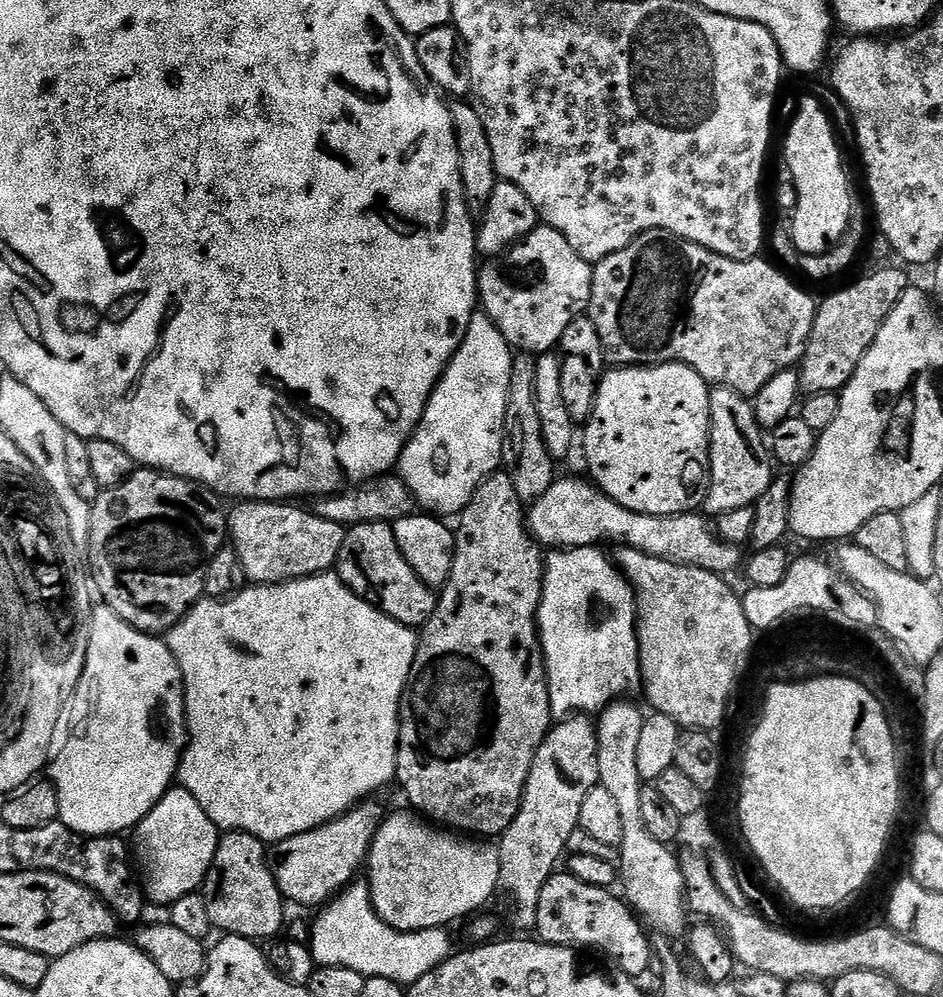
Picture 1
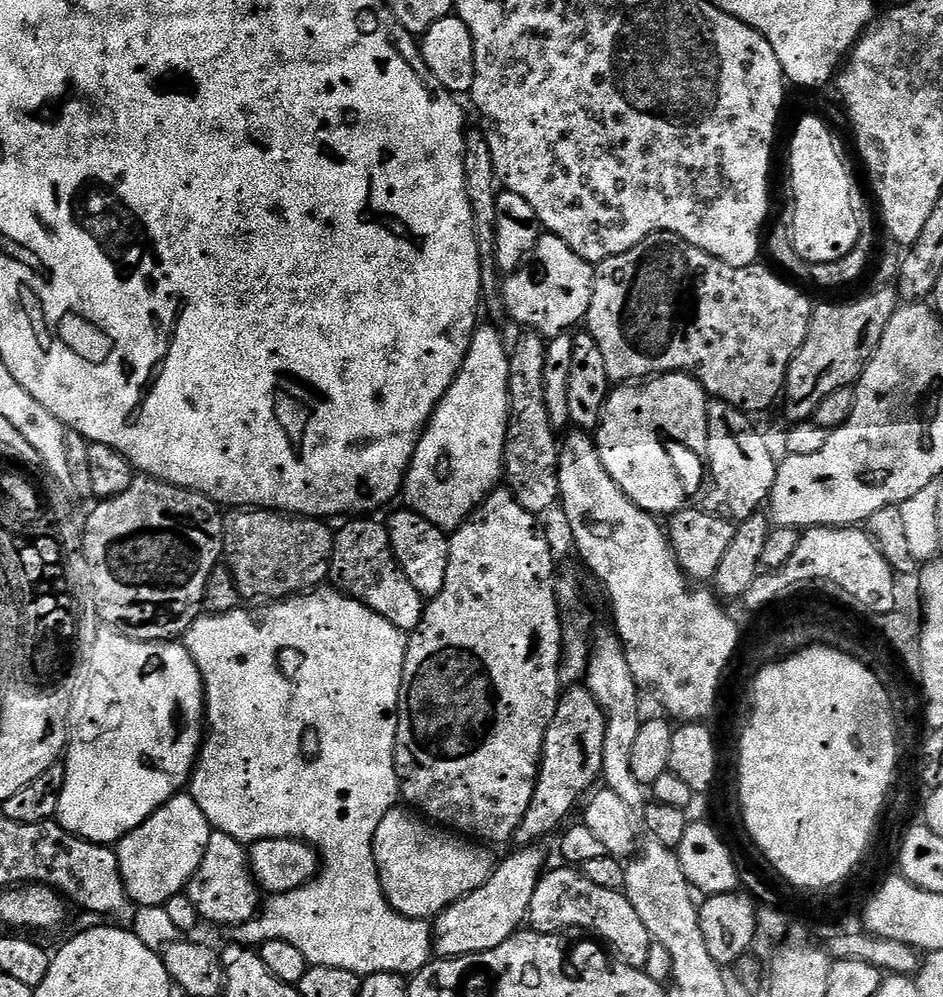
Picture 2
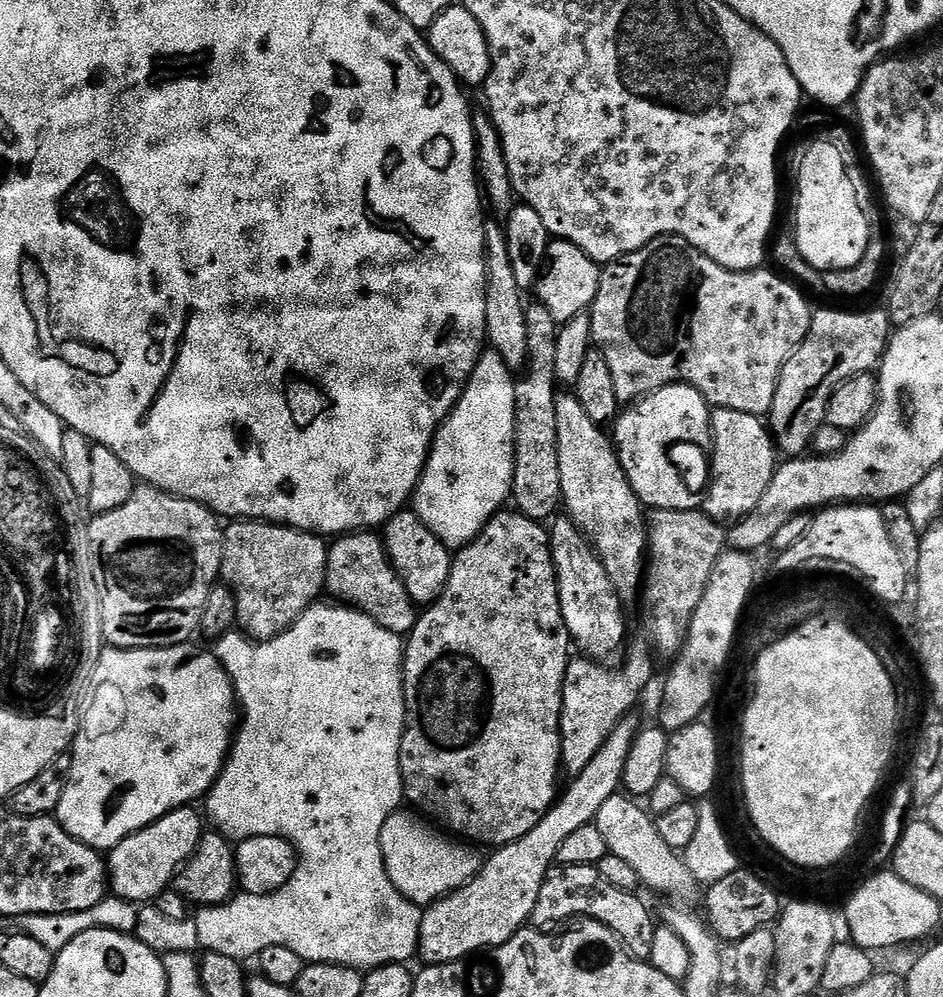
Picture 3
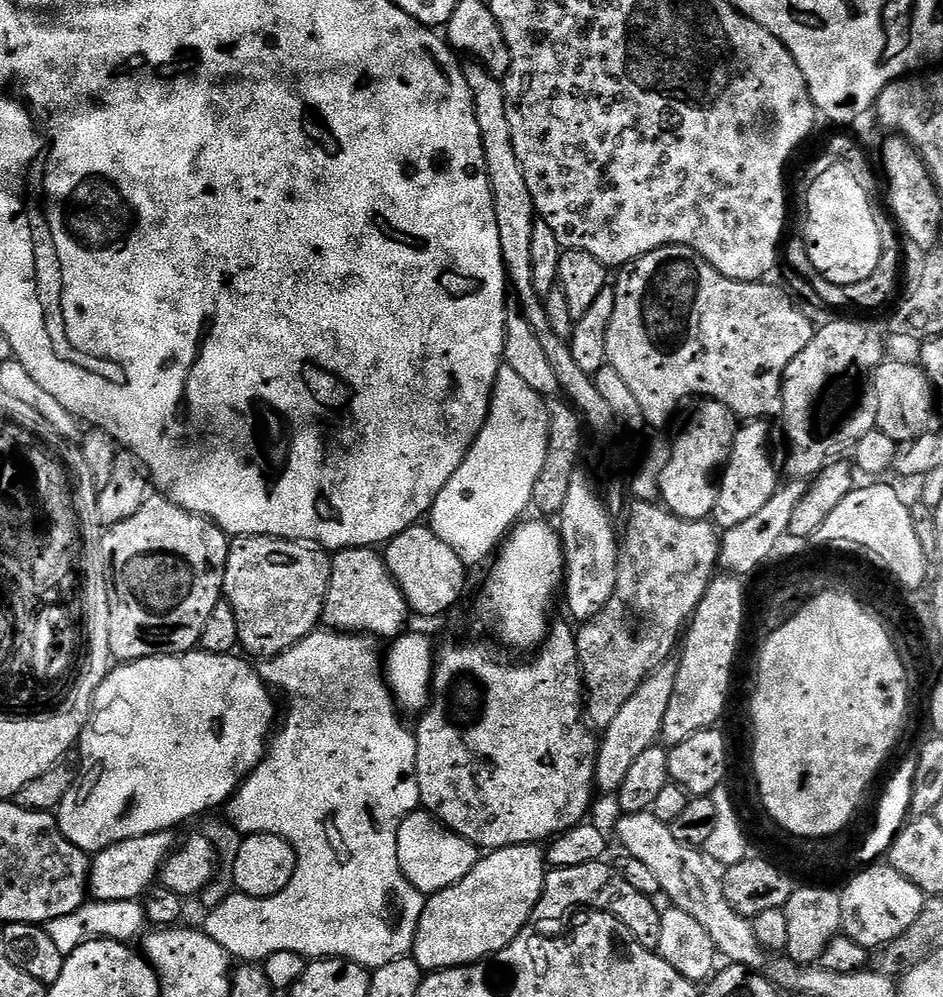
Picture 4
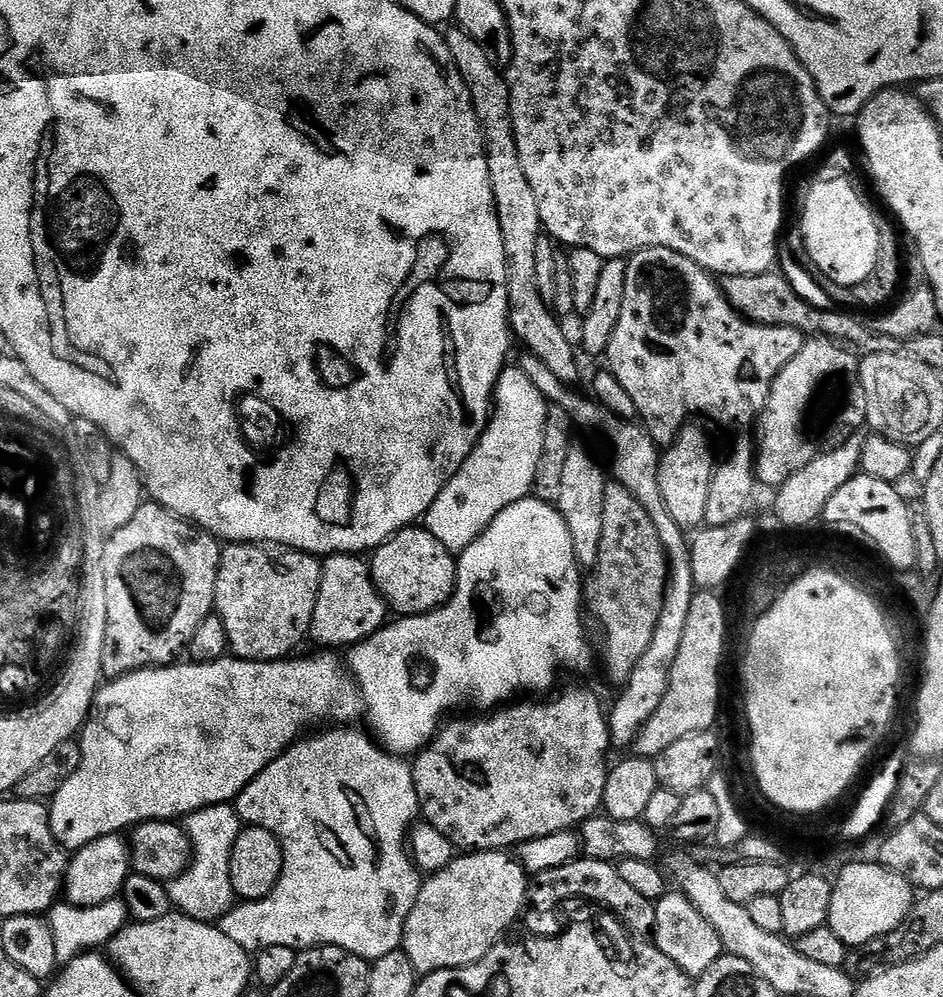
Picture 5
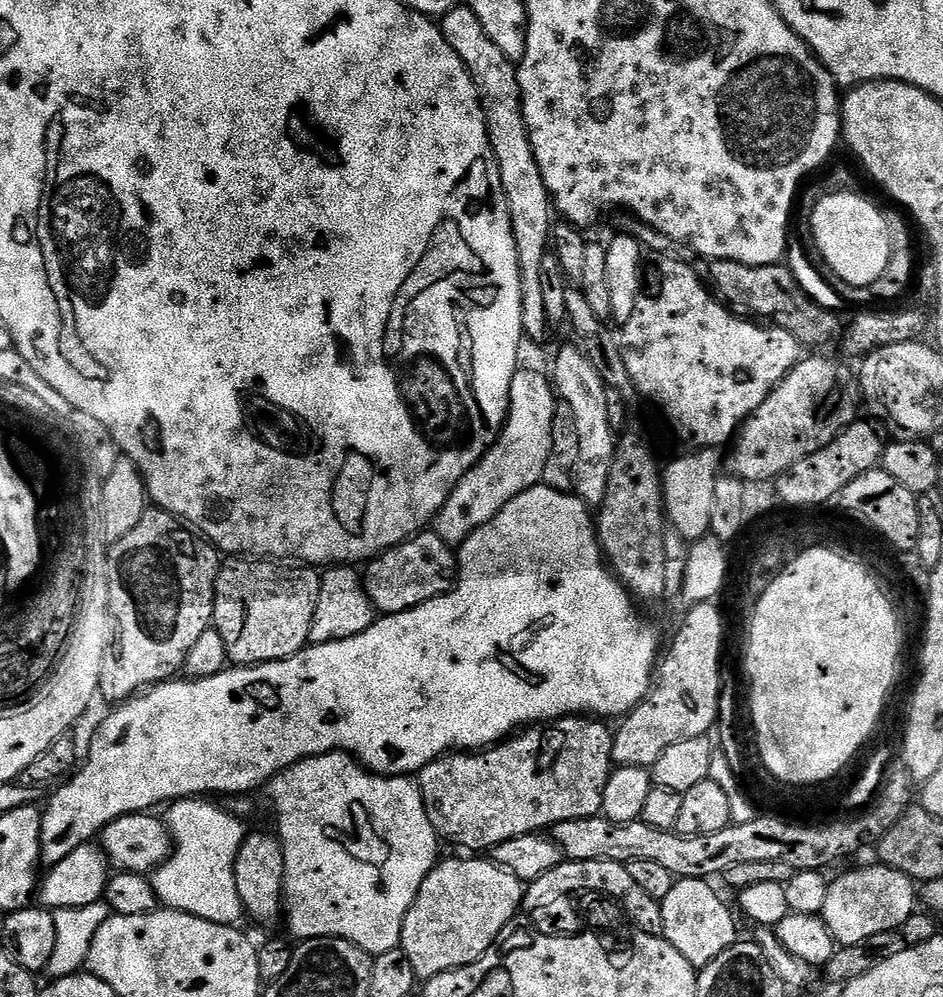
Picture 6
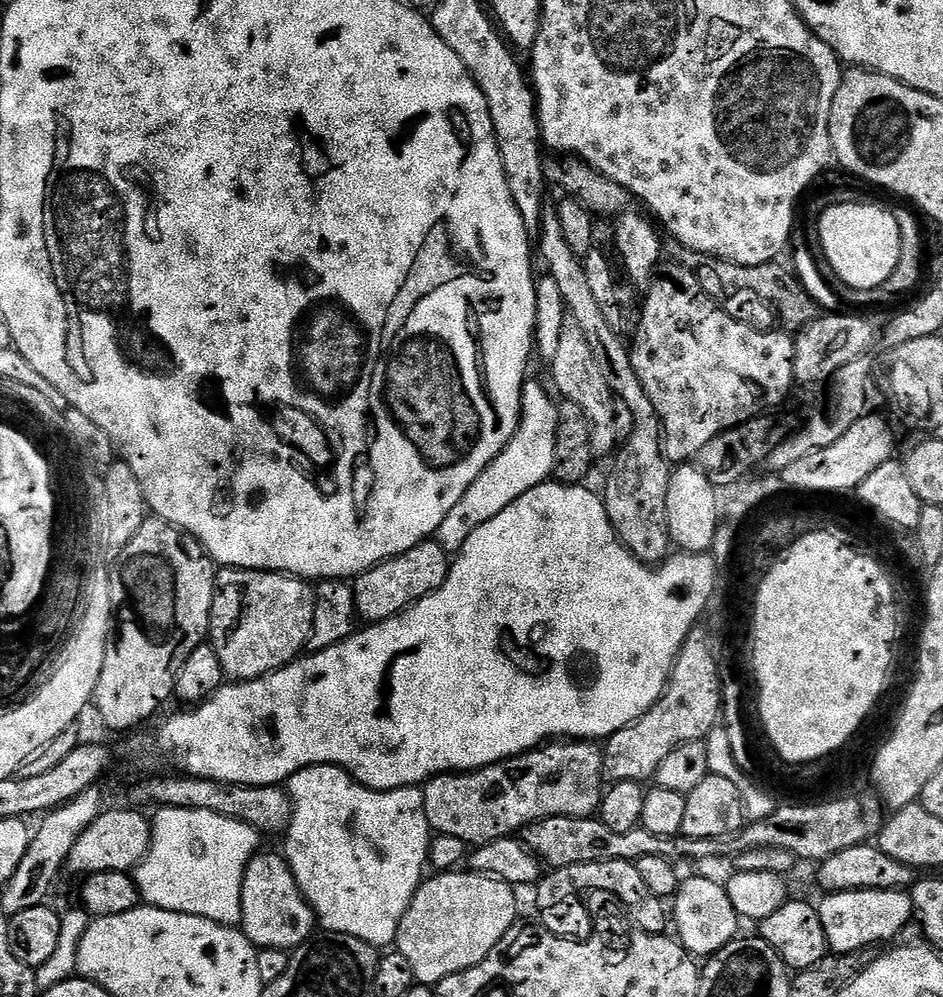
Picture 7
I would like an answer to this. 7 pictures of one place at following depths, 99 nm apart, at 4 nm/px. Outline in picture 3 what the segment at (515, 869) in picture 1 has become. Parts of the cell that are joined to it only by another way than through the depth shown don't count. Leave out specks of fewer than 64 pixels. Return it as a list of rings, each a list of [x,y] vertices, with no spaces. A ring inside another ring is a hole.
[[[636,648],[628,656],[628,661],[624,664],[621,672],[611,672],[608,666],[595,660],[587,658],[569,659],[568,669],[564,675],[564,697],[562,698],[562,710],[560,711],[560,759],[565,773],[569,772],[569,777],[579,776],[586,766],[590,766],[590,758],[602,750],[606,738],[618,726],[618,722],[624,719],[633,711],[636,699],[640,696],[640,691],[652,680],[652,660],[643,652]]]

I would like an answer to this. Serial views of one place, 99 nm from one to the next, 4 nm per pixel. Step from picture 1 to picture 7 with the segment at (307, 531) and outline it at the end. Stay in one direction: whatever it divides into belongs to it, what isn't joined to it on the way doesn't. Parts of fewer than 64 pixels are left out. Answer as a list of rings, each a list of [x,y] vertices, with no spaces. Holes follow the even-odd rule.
[[[221,567],[216,573],[216,589],[210,618],[210,643],[229,681],[256,680],[291,664],[309,647],[314,622],[316,593],[311,583],[283,572],[253,572],[250,568]]]

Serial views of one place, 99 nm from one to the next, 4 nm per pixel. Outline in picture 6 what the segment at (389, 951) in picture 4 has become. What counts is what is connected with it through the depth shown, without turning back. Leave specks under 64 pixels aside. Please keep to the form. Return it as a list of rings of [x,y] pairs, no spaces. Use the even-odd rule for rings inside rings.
[[[328,752],[325,756],[311,756],[286,770],[282,770],[273,780],[268,781],[266,793],[272,808],[276,811],[276,828],[280,845],[284,848],[284,903],[283,919],[288,919],[288,928],[297,937],[297,941],[317,940],[333,936],[354,942],[371,956],[378,957],[390,950],[400,947],[402,926],[406,922],[406,914],[410,906],[414,906],[414,898],[418,898],[418,890],[422,882],[436,869],[438,857],[441,855],[441,841],[424,809],[419,783],[407,776],[378,776],[358,764],[347,752]]]

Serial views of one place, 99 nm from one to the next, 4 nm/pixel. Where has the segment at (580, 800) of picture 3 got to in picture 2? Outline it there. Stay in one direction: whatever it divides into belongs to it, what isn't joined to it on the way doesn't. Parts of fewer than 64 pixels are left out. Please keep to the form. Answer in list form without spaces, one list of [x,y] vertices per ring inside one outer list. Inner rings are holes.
[[[520,846],[513,856],[501,859],[495,872],[478,890],[454,902],[446,911],[441,912],[434,920],[434,952],[437,957],[469,956],[486,950],[494,950],[494,946],[502,946],[514,933],[521,931],[528,919],[530,900],[534,898],[534,890],[541,876],[546,871],[544,852],[540,846]]]

